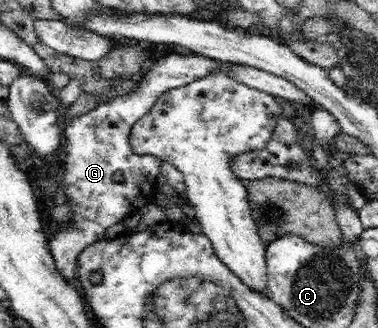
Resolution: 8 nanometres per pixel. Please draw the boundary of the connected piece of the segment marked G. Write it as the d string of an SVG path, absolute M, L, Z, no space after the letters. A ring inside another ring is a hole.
M171 53L155 60L150 69L136 80L136 89L98 104L92 111L62 119L66 143L64 161L60 173L62 191L69 198L73 212L72 224L59 228L49 246L58 268L68 283L78 287L74 277L80 252L90 244L105 238L105 231L111 226L124 222L131 214L156 201L158 189L156 176L160 173L162 160L152 154L136 155L129 144L130 129L138 119L150 111L160 94L169 89L188 85L194 78L204 77L210 72L226 72L238 82L265 91L270 95L284 97L295 105L307 107L312 104L308 95L288 79L262 71L257 67L232 64L212 59L202 54L181 55Z

